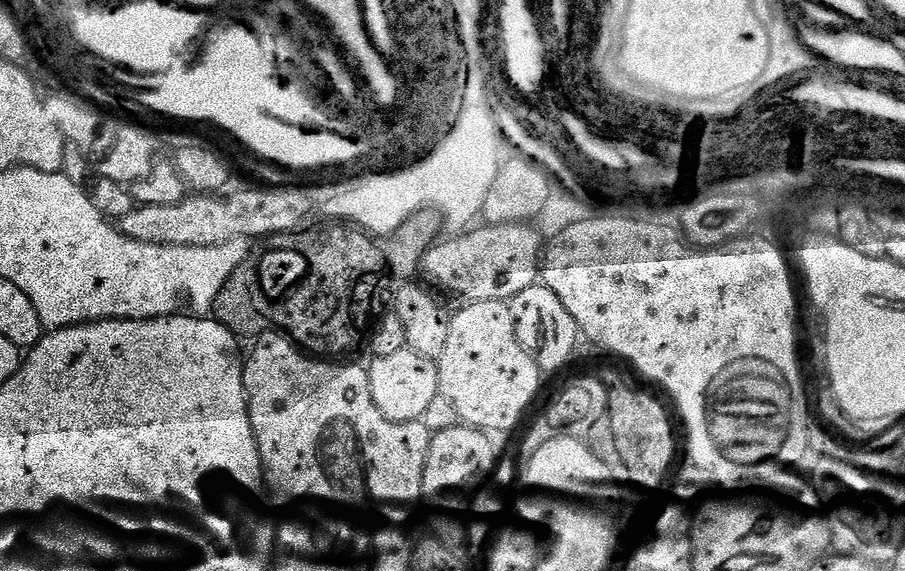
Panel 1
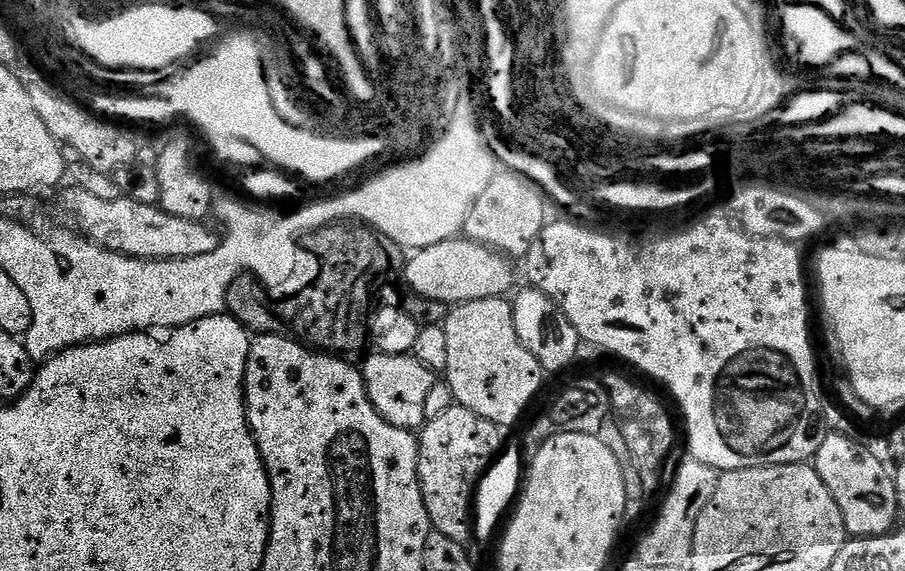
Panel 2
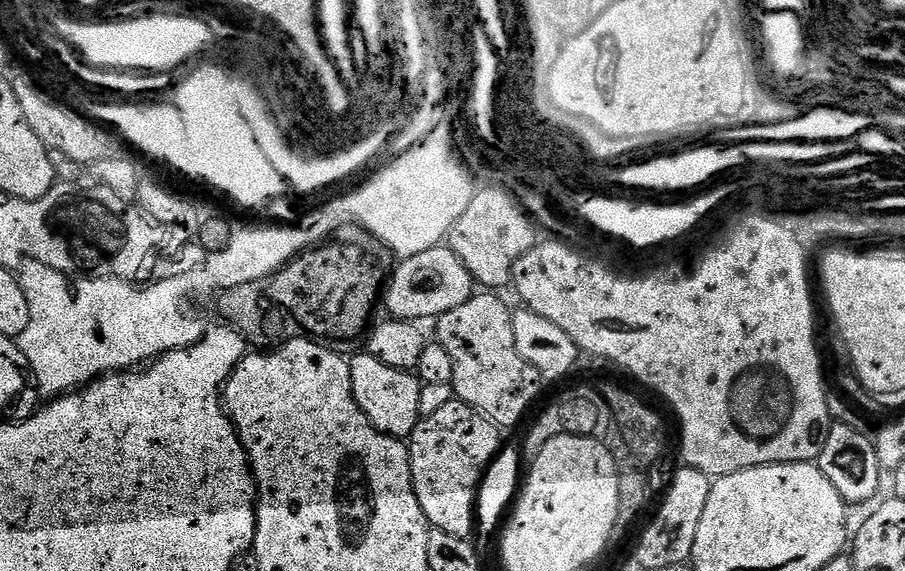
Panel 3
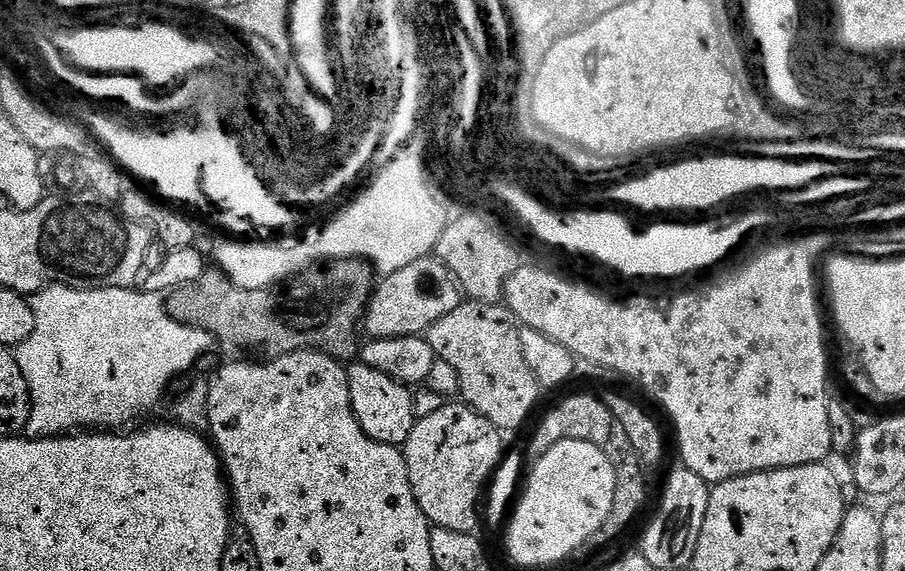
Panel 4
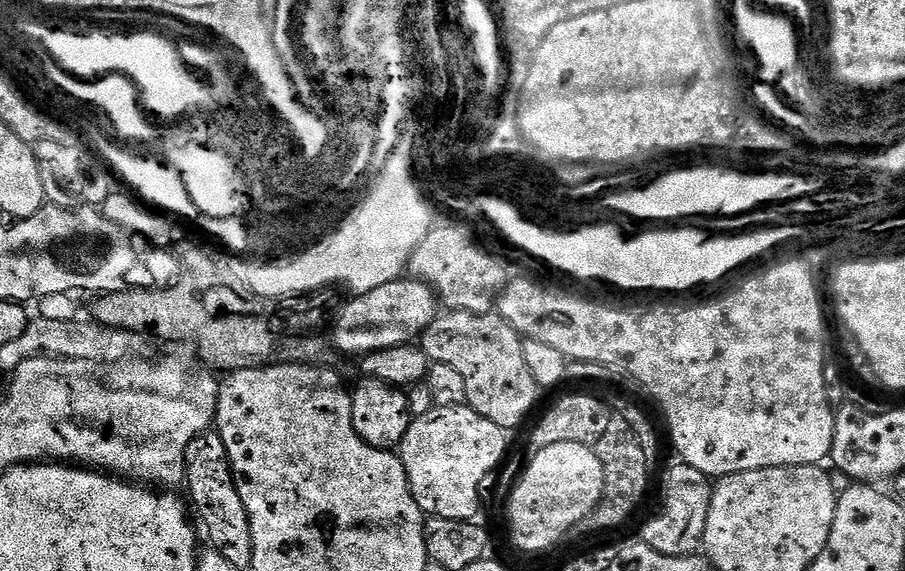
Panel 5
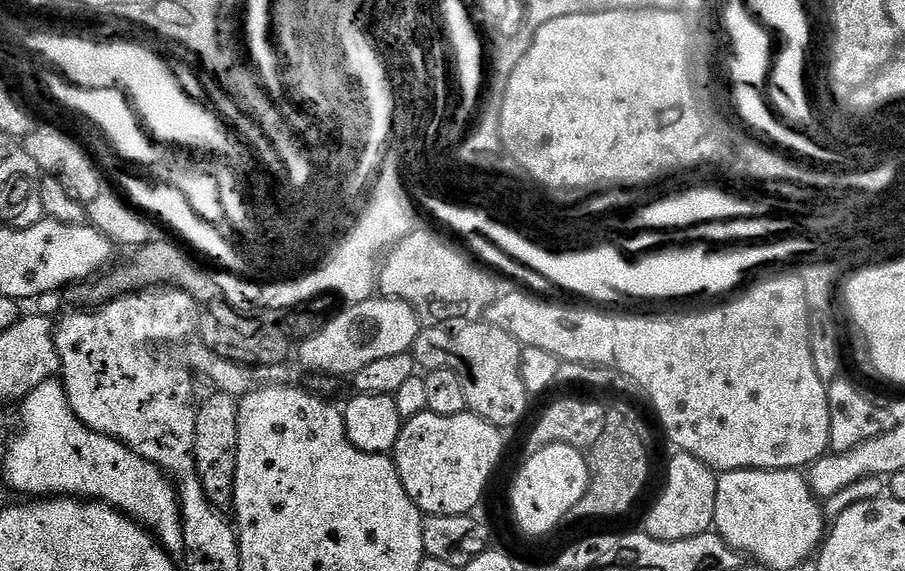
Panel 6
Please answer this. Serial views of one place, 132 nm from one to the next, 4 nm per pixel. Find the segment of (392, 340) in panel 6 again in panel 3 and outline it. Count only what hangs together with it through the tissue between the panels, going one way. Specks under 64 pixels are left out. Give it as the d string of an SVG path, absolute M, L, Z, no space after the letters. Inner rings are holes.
M437 246L431 248L430 250L426 250L422 254L418 254L417 256L410 256L408 257L408 261L402 264L402 266L398 266L394 273L392 273L390 279L387 281L386 284L386 294L388 290L388 312L387 315L389 317L395 318L397 320L411 320L413 322L425 322L424 320L431 321L433 318L439 318L441 316L445 316L447 312L450 310L454 310L454 306L462 306L462 302L466 302L469 300L472 295L474 294L474 281L472 279L472 275L468 273L466 270L466 266L462 261L453 254L451 248L447 246Z

